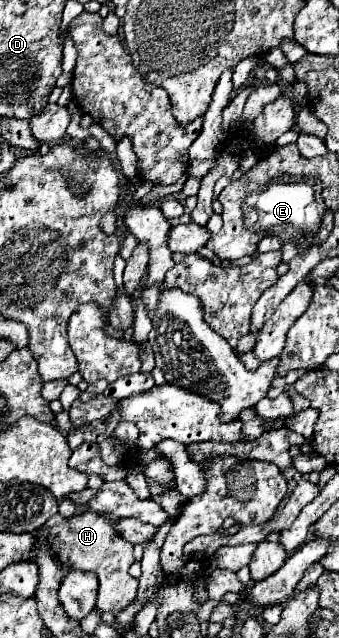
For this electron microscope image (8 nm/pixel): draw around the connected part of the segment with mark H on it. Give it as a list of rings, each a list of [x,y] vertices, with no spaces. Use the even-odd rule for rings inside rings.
[[[85,512],[69,520],[65,520],[61,514],[55,514],[47,520],[47,526],[51,530],[51,548],[55,550],[59,562],[65,564],[65,570],[85,570],[99,576],[101,594],[97,598],[97,610],[109,610],[117,614],[135,600],[137,580],[131,578],[127,572],[129,566],[135,562],[133,544],[123,540],[123,536],[119,536],[101,514]]]

